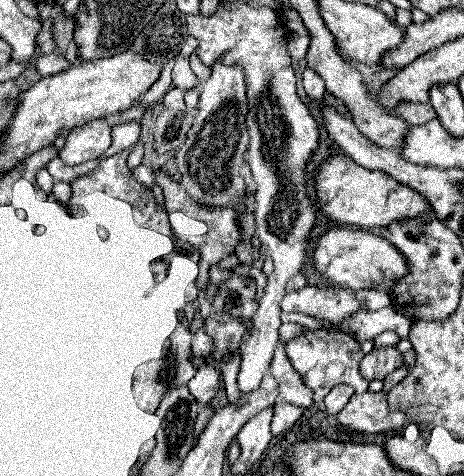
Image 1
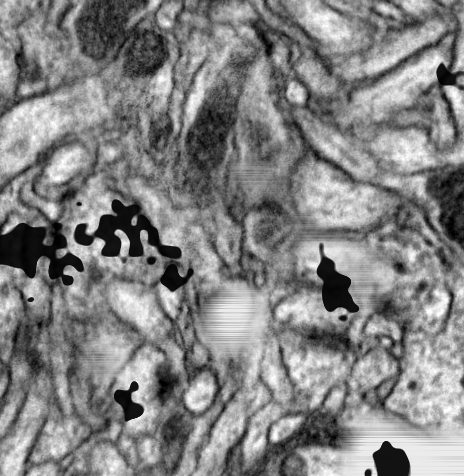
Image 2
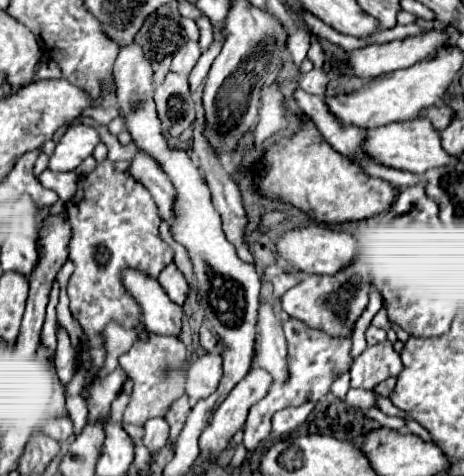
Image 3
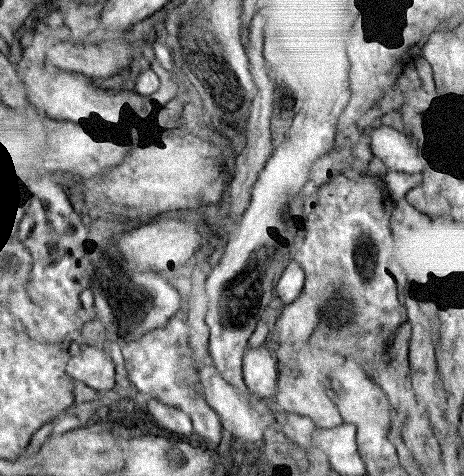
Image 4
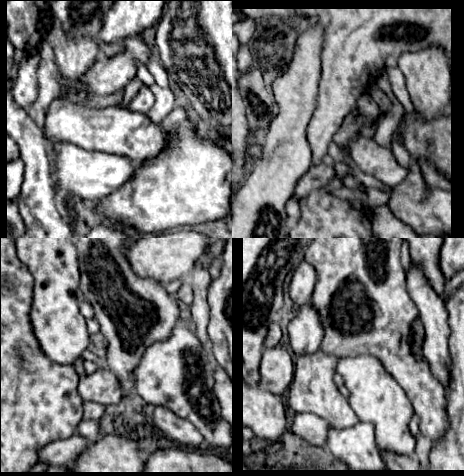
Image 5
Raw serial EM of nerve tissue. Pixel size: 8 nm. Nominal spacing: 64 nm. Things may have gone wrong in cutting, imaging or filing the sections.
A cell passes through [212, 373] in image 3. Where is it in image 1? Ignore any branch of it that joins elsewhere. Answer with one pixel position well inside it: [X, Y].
[205, 387]

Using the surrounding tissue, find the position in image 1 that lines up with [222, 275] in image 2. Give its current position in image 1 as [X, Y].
[231, 263]

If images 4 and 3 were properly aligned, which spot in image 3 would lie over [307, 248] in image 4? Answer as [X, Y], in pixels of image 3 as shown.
[156, 248]

